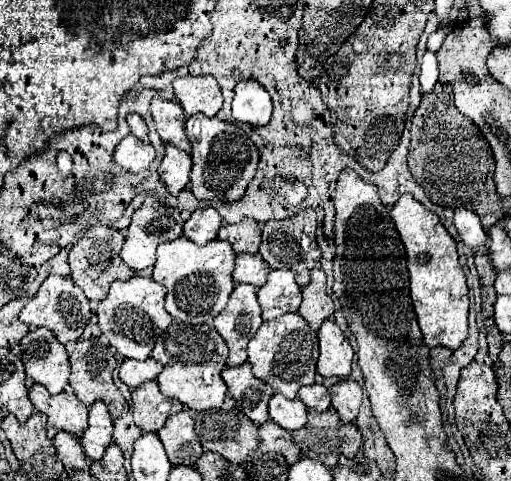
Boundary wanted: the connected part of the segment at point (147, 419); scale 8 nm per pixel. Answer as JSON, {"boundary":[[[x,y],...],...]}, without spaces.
{"boundary":[[[146,381],[132,391],[134,423],[144,431],[158,431],[166,419],[184,409],[184,405],[172,397],[164,397],[158,389],[158,381]]]}

